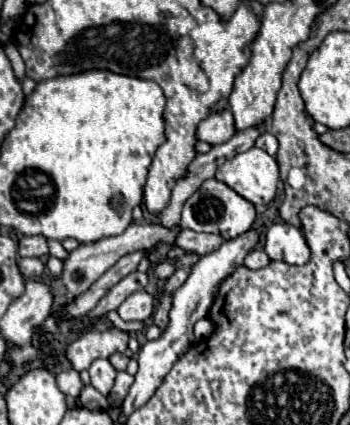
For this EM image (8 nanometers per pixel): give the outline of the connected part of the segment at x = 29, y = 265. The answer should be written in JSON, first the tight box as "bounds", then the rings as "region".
{"bounds":[17,258,45,278],"region":[[[19,258],[17,264],[25,278],[39,278],[45,270],[45,264],[39,258]]]}

